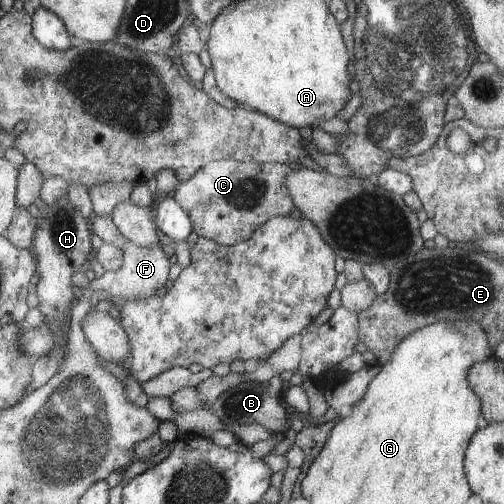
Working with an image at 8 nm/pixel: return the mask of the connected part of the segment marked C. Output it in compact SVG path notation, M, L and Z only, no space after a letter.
M214 160L196 170L187 182L179 184L174 197L181 208L188 212L192 220L192 231L198 237L212 240L218 245L232 245L251 237L260 224L276 216L284 217L296 208L287 187L288 174L293 169L294 166L279 163Z

